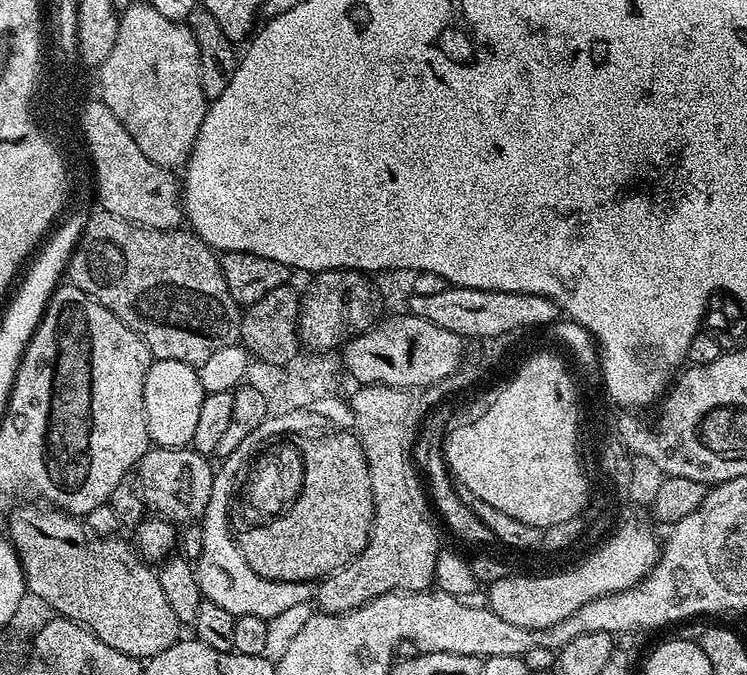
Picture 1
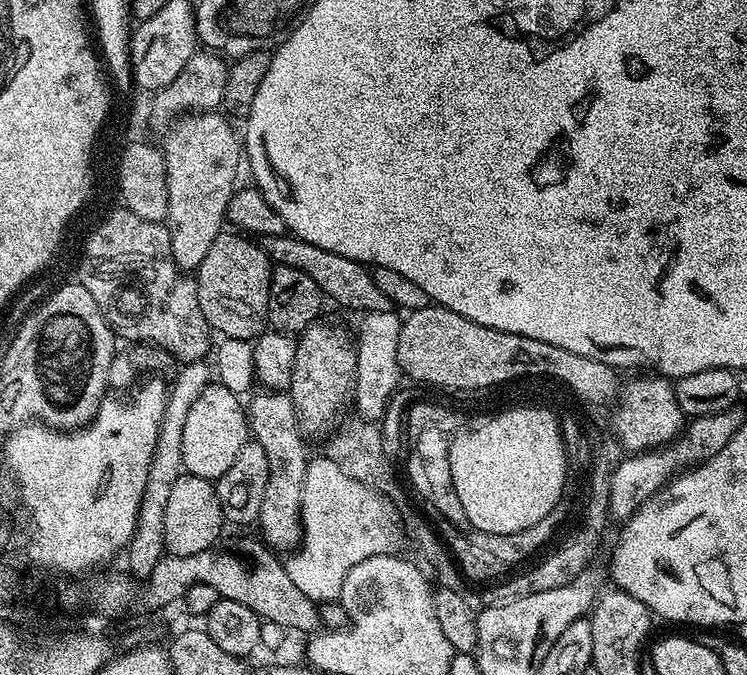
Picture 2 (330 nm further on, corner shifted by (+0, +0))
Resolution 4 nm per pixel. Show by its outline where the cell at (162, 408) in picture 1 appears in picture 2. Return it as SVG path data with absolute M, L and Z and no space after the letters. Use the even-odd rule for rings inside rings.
M219 382L209 383L202 394L194 398L190 414L186 414L186 426L182 426L180 449L184 472L203 480L219 480L226 470L230 470L234 458L238 458L238 450L242 450L249 439L248 417L241 397Z

